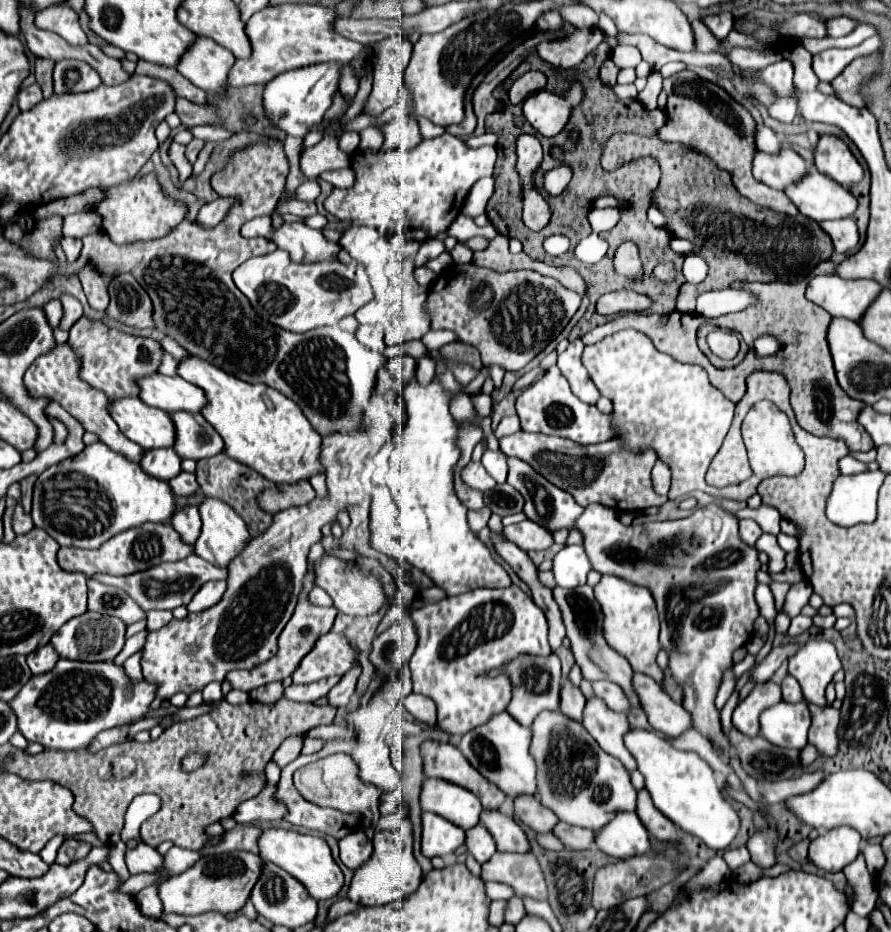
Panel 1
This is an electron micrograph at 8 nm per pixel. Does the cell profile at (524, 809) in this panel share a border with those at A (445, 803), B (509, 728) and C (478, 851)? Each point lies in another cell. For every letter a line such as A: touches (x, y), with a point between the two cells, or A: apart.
A: apart
B: touches (524, 794)
C: apart

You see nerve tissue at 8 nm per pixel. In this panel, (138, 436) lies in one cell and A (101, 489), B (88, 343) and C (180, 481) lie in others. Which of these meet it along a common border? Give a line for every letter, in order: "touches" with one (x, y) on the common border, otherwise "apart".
A: apart
B: touches (123, 398)
C: apart

